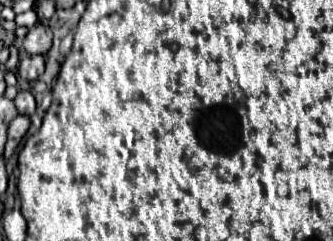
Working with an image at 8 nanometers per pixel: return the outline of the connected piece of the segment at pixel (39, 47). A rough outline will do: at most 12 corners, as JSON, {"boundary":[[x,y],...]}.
{"boundary":[[44,24],[30,28],[22,46],[28,54],[46,54],[52,30]]}

